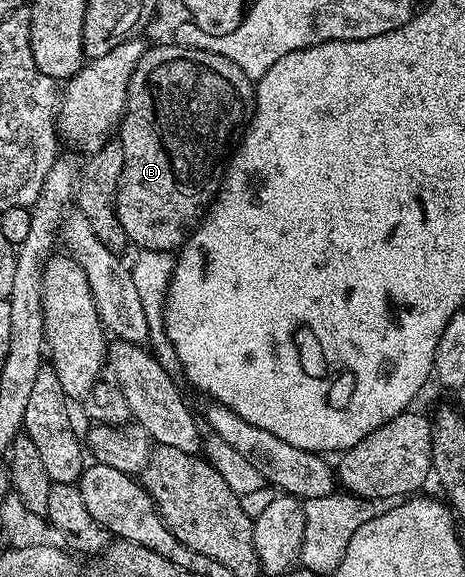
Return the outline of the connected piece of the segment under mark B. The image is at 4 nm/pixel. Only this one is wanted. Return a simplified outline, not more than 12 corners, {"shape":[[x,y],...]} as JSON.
{"shape":[[149,46],[130,77],[116,212],[183,247],[256,111],[218,53]]}

